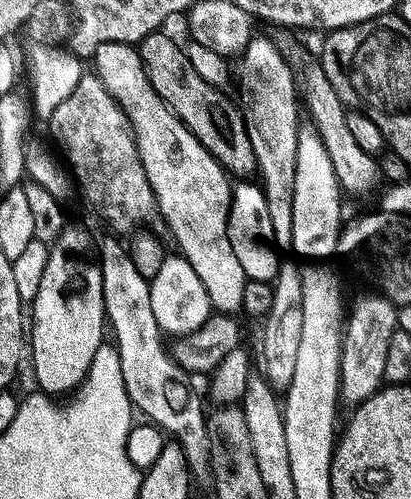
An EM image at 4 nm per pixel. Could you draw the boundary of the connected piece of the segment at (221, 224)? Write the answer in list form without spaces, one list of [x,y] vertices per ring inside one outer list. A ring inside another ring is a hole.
[[[102,44],[98,46],[99,79],[109,93],[124,109],[133,126],[134,136],[144,162],[145,173],[153,188],[155,203],[160,216],[170,228],[181,252],[194,272],[202,280],[211,300],[213,309],[221,315],[237,315],[243,306],[244,290],[249,282],[244,266],[236,255],[230,230],[234,209],[234,186],[229,173],[214,155],[200,143],[195,134],[179,117],[173,108],[162,99],[151,84],[150,75],[141,51],[128,44]]]

